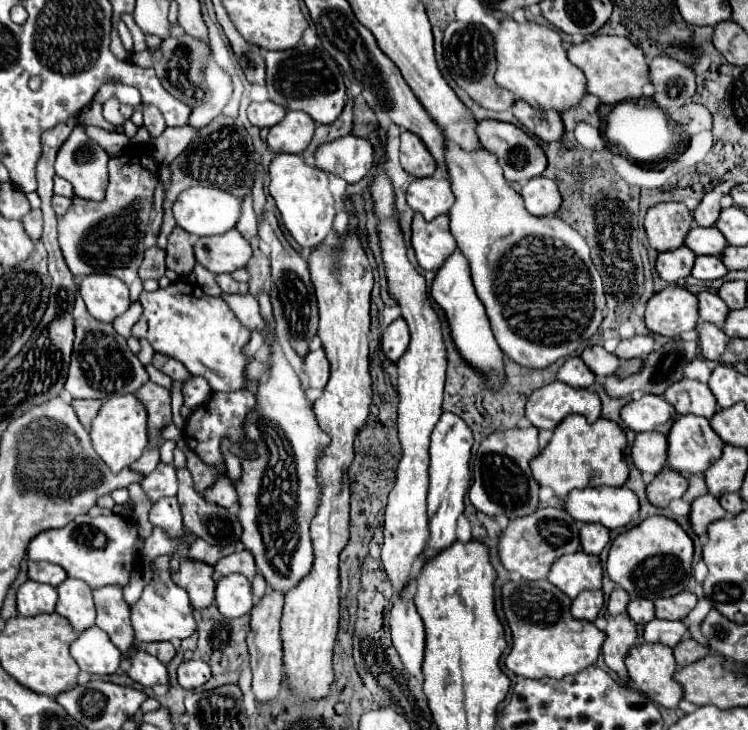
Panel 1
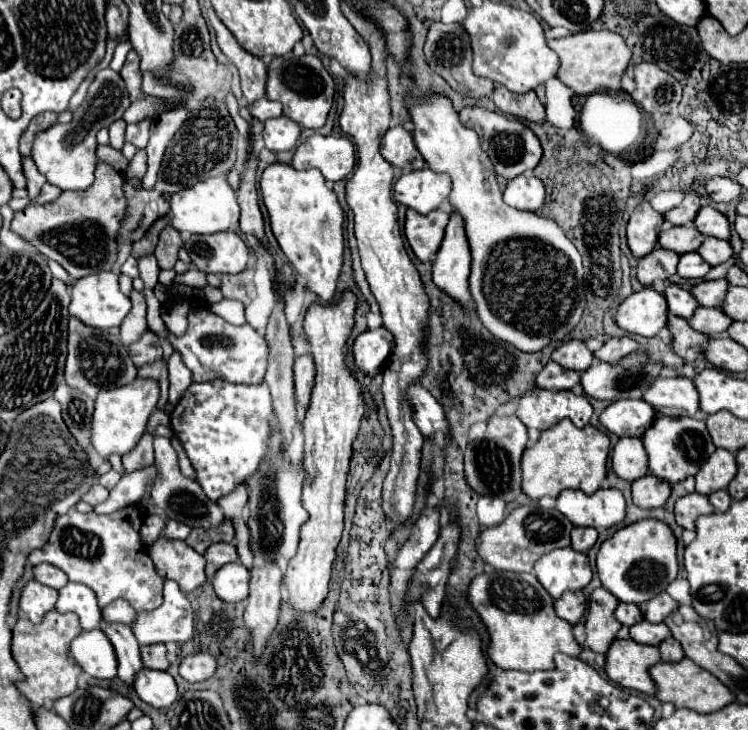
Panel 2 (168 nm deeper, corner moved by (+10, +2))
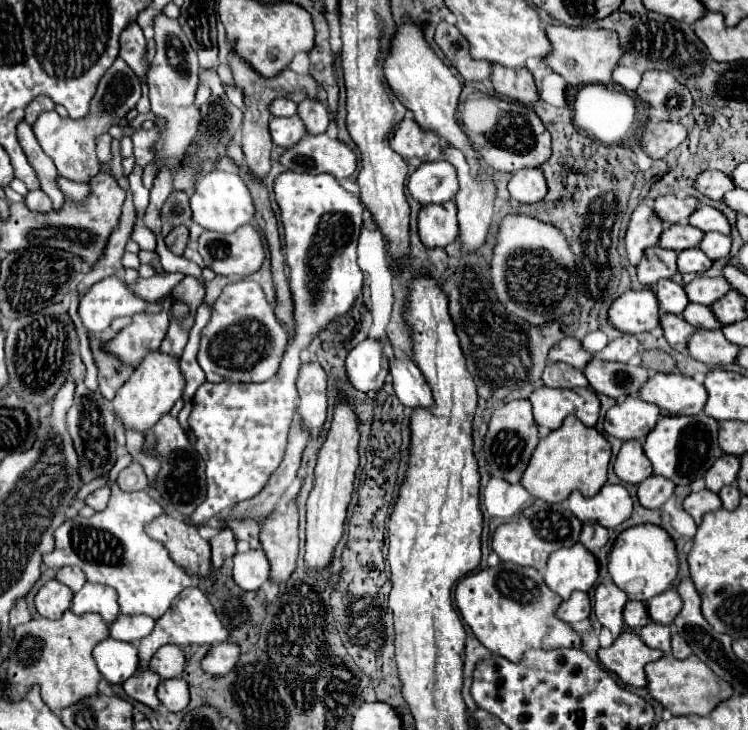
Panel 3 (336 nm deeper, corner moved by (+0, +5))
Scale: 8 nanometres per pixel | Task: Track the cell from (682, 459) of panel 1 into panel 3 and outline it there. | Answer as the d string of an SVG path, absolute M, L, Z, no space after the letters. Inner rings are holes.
M703 412L695 416L661 416L643 444L645 454L653 464L653 472L683 486L701 478L707 468L711 468L711 464L723 454L717 442L717 430L719 422Z

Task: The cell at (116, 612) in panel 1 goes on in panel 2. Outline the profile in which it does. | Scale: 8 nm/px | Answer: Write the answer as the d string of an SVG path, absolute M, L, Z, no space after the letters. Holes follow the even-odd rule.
M101 621L101 631L109 637L109 641L115 647L117 659L119 659L119 679L127 685L131 685L135 681L135 675L143 669L143 661L139 655L139 647L137 647L137 639L133 635L133 631L129 627L121 627L121 623L117 623L117 627Z

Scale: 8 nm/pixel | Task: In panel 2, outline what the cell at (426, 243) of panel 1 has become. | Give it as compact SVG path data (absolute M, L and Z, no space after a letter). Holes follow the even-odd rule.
M407 209L405 237L419 261L427 263L427 261L435 259L439 245L443 241L447 221L449 221L449 213L445 213L441 209L435 209L427 215Z

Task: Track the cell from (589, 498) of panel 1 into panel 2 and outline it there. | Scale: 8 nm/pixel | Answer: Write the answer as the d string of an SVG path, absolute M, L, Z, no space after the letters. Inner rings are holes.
M567 489L557 497L557 509L577 527L613 527L625 517L625 499L617 489L599 489L593 495Z

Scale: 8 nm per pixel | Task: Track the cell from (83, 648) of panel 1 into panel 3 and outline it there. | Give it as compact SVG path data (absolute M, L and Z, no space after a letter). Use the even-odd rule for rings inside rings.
M105 638L93 648L93 658L99 672L111 684L123 684L137 670L139 658L133 644L123 644L115 638Z

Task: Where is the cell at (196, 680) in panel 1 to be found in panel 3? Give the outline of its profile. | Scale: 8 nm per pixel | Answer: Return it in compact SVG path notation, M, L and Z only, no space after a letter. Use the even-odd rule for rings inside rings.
M221 642L221 644L211 646L211 650L201 660L201 668L203 672L213 674L213 676L225 676L233 670L237 660L239 660L239 646Z

